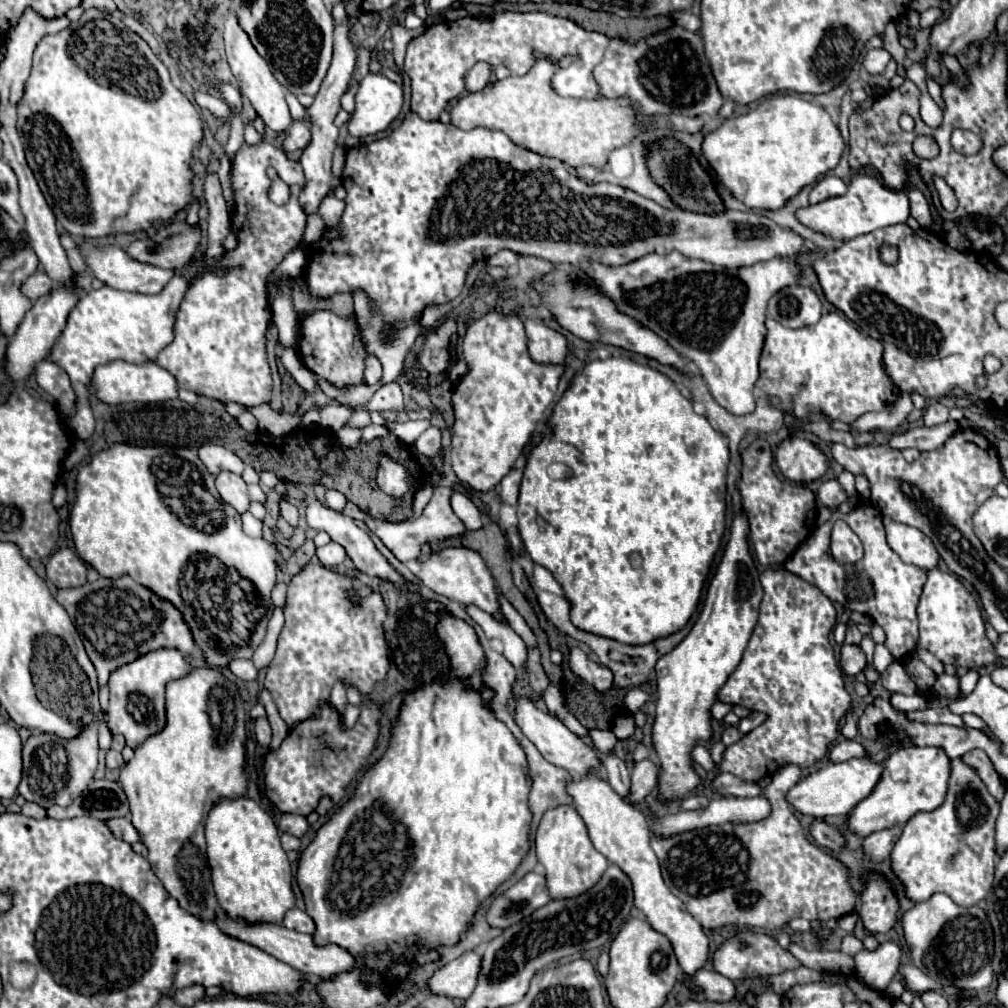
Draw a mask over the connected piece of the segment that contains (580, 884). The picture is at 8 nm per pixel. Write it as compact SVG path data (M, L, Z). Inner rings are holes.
M559 805L549 809L549 813L545 813L537 829L535 845L537 845L537 859L545 867L551 899L581 895L601 879L603 871L609 865L607 857L593 847L587 835L587 827L573 805Z

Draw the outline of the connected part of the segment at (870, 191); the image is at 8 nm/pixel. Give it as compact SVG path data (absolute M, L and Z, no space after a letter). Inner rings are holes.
M857 171L851 177L845 195L835 197L835 199L825 199L817 205L809 205L805 209L799 209L797 219L803 225L807 225L815 231L821 231L833 239L851 239L851 237L865 235L865 233L871 233L875 229L881 229L881 227L907 223L907 219L909 219L909 197L905 191L885 187L883 181L877 179L875 175L867 175L867 173Z

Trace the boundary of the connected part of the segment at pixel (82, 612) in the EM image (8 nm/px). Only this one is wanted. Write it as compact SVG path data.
M129 575L119 579L99 577L97 581L85 583L81 587L57 589L55 599L67 609L77 631L85 635L81 639L89 659L97 669L99 685L105 685L109 673L117 667L161 647L173 647L181 653L197 653L197 643L193 641L183 613L171 601L165 601L151 589L135 583Z

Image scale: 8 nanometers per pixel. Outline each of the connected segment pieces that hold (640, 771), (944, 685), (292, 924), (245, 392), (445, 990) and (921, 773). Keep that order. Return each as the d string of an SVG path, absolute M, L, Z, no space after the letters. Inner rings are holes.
M643 759L635 763L635 769L631 773L631 795L629 801L637 803L641 799L645 799L653 787L657 785L659 779L659 769L651 759Z
M947 673L937 675L937 681L933 687L939 695L959 695L959 679Z
M295 907L295 909L289 909L289 911L285 913L281 925L287 927L287 929L295 929L295 931L299 931L299 933L313 933L313 929L315 929L313 919L311 919L305 911L301 911L301 909L297 909L297 907Z
M263 141L255 147L243 145L237 153L231 165L231 187L235 193L231 231L237 235L239 245L225 255L225 263L233 265L233 269L225 277L205 273L191 283L175 313L175 337L157 355L157 363L175 375L179 389L191 389L199 395L223 403L235 401L245 407L271 399L271 373L265 357L265 329L271 321L271 311L267 309L265 277L303 241L307 215L297 201L303 183L301 163L291 161L271 143ZM269 167L273 167L291 189L285 205L275 205L269 199Z
M467 951L461 957L443 965L429 979L429 989L433 995L447 995L451 999L469 999L475 985L477 973L481 971L481 955L477 951Z
M899 747L885 761L881 781L875 791L855 805L849 815L849 827L859 835L867 837L875 831L905 825L919 811L933 811L945 801L947 779L949 779L949 757L945 749L937 747Z

